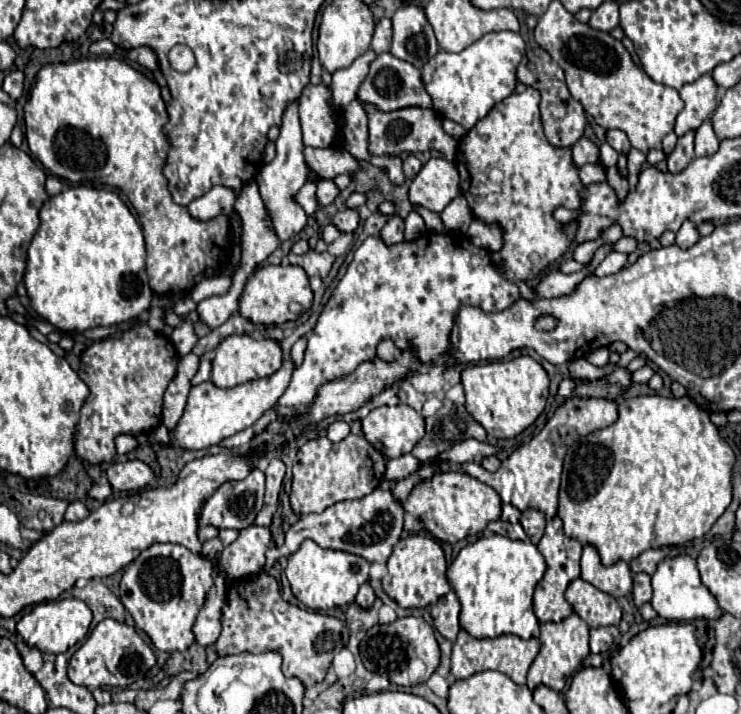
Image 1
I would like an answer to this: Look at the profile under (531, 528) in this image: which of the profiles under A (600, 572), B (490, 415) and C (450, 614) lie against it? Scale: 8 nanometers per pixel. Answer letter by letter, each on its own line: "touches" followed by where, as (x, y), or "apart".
A: apart
B: apart
C: apart

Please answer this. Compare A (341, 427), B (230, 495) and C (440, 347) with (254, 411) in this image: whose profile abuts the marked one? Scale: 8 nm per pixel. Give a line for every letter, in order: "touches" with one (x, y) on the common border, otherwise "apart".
A: apart
B: apart
C: touches (286, 387)

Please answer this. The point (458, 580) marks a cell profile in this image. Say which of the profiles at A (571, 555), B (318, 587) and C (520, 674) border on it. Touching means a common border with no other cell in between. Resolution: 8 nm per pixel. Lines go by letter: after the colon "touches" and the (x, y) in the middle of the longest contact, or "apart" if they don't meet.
A: touches (538, 582)
B: apart
C: touches (498, 636)

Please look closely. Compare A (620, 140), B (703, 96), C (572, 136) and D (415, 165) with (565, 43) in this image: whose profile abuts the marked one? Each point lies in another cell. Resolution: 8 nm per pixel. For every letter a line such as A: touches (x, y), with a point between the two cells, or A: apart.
A: touches (624, 132)
B: touches (680, 109)
C: touches (565, 79)
D: apart

